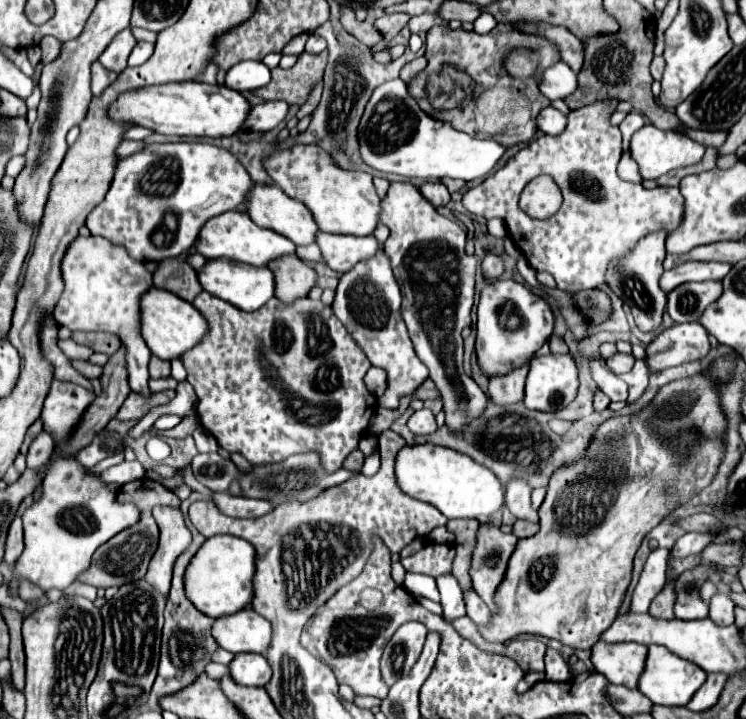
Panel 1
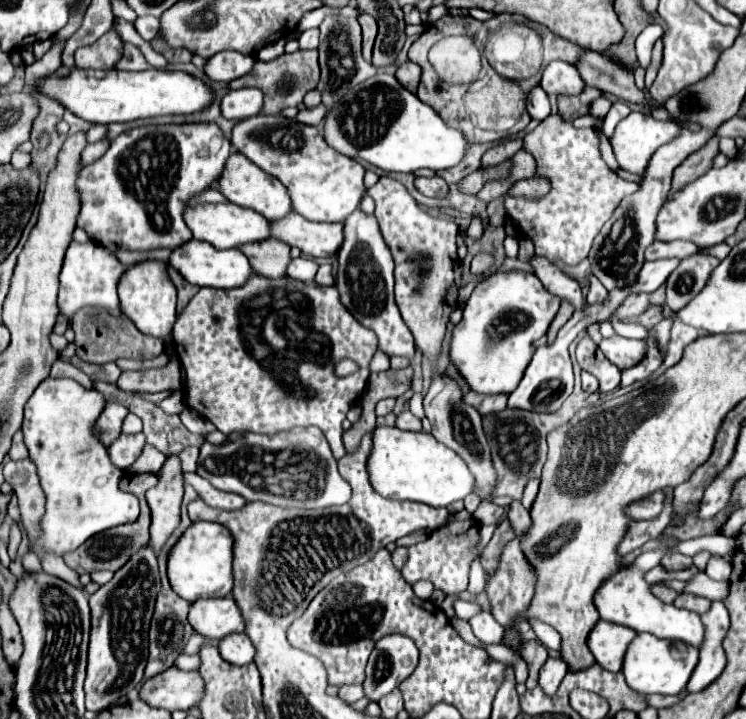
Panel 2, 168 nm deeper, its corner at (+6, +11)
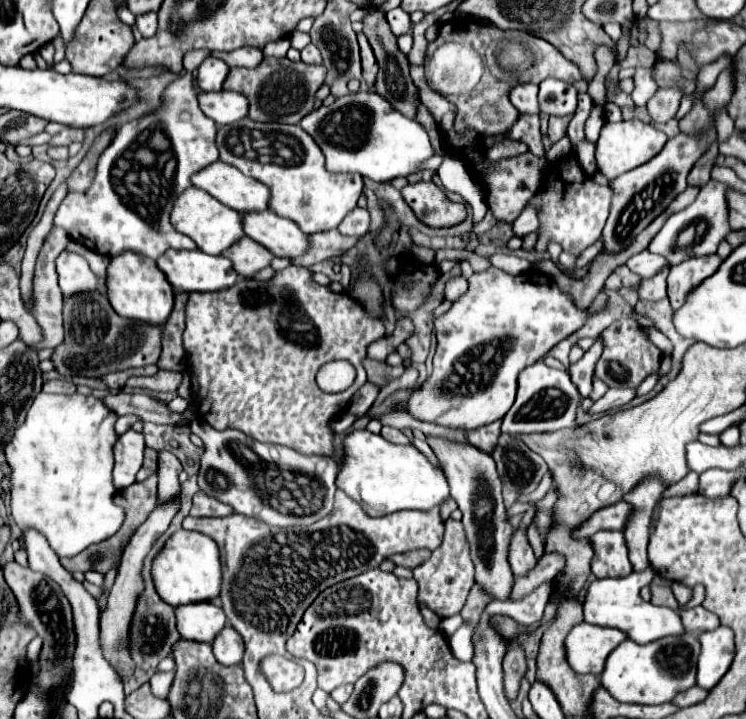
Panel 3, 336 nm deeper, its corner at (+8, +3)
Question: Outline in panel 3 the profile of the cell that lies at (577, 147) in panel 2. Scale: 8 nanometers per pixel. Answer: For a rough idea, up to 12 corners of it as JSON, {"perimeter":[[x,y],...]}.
{"perimeter":[[576,154],[552,164],[536,196],[534,250],[580,256],[600,238],[612,188]]}

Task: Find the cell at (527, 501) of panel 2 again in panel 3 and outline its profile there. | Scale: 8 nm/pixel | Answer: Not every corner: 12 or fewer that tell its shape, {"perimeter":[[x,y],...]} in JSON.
{"perimeter":[[534,524],[528,526],[528,538],[536,556],[542,556],[542,536]]}

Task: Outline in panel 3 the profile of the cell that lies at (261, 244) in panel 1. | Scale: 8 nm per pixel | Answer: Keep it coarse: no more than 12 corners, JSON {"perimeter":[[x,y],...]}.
{"perimeter":[[188,188],[172,226],[212,256],[244,238],[242,214]]}

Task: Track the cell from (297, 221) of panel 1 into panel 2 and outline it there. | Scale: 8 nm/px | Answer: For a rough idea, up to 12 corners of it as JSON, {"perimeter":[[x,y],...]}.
{"perimeter":[[246,156],[226,160],[218,190],[268,220],[292,210],[284,184]]}

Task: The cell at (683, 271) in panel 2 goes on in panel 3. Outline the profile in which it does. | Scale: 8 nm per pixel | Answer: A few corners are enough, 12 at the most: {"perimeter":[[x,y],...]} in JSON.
{"perimeter":[[718,254],[690,258],[672,266],[668,298],[678,310],[722,260]]}

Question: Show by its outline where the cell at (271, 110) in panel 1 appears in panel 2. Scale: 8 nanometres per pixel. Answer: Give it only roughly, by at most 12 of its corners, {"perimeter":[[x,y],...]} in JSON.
{"perimeter":[[258,88],[228,90],[220,100],[222,116],[244,120],[262,110]]}

